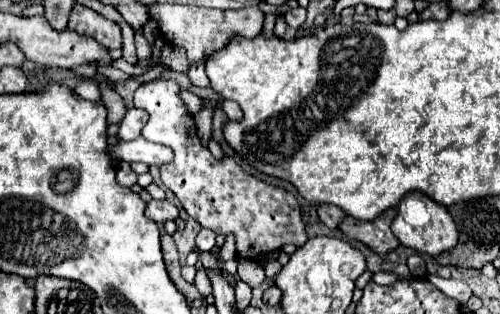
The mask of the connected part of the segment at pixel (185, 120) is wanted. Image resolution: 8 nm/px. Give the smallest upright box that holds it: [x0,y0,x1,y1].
[134,80,308,260]

